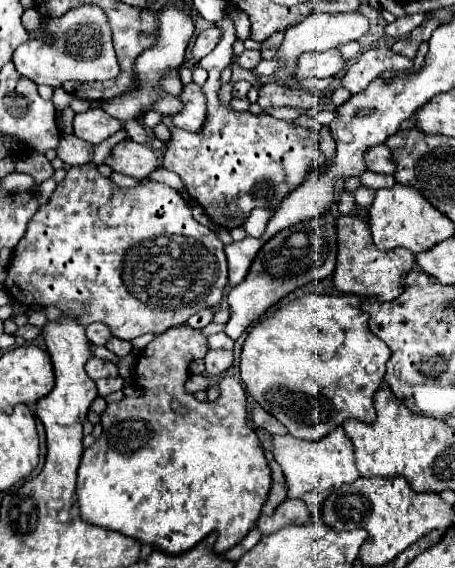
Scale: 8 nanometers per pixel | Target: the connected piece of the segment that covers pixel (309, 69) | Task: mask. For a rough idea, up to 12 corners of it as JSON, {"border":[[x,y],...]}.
{"border":[[338,48],[306,52],[296,78],[338,76],[346,60]]}

